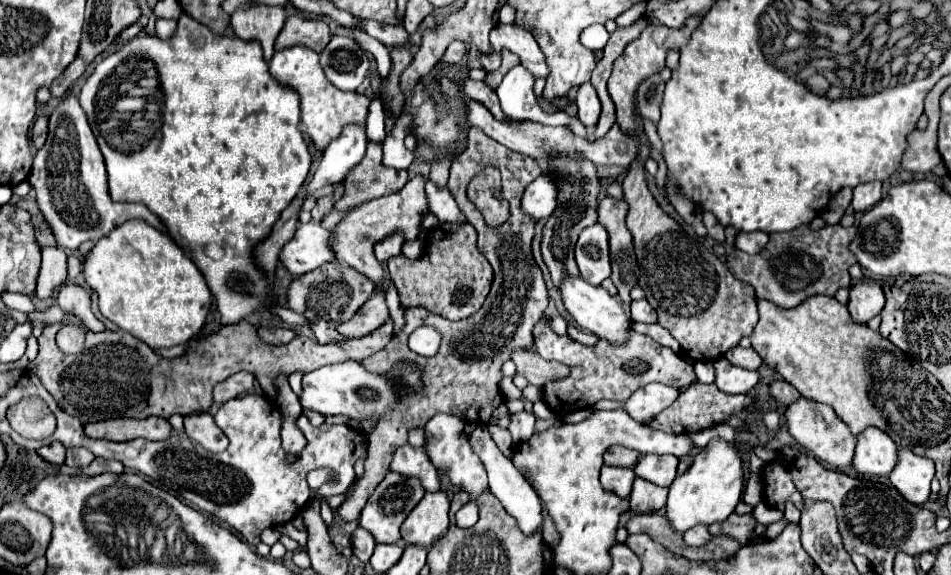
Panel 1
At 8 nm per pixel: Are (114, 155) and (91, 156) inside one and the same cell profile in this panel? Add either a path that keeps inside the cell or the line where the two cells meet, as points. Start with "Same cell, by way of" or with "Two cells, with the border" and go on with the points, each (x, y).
Two cells, with the border (78, 96), (80, 106), (82, 106), (87, 116), (87, 121), (104, 157), (110, 198), (116, 202), (144, 203), (161, 220)

